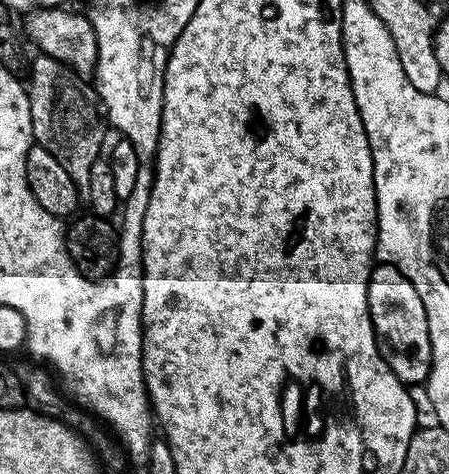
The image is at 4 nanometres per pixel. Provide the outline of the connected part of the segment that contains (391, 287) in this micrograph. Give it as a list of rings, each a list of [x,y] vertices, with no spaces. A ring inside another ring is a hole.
[[[378,264],[370,271],[368,280],[368,312],[374,325],[376,344],[382,359],[392,368],[392,372],[407,387],[425,383],[432,368],[432,340],[428,336],[428,312],[424,312],[424,300],[420,300],[420,292],[412,288],[412,280],[404,276],[396,267]]]

